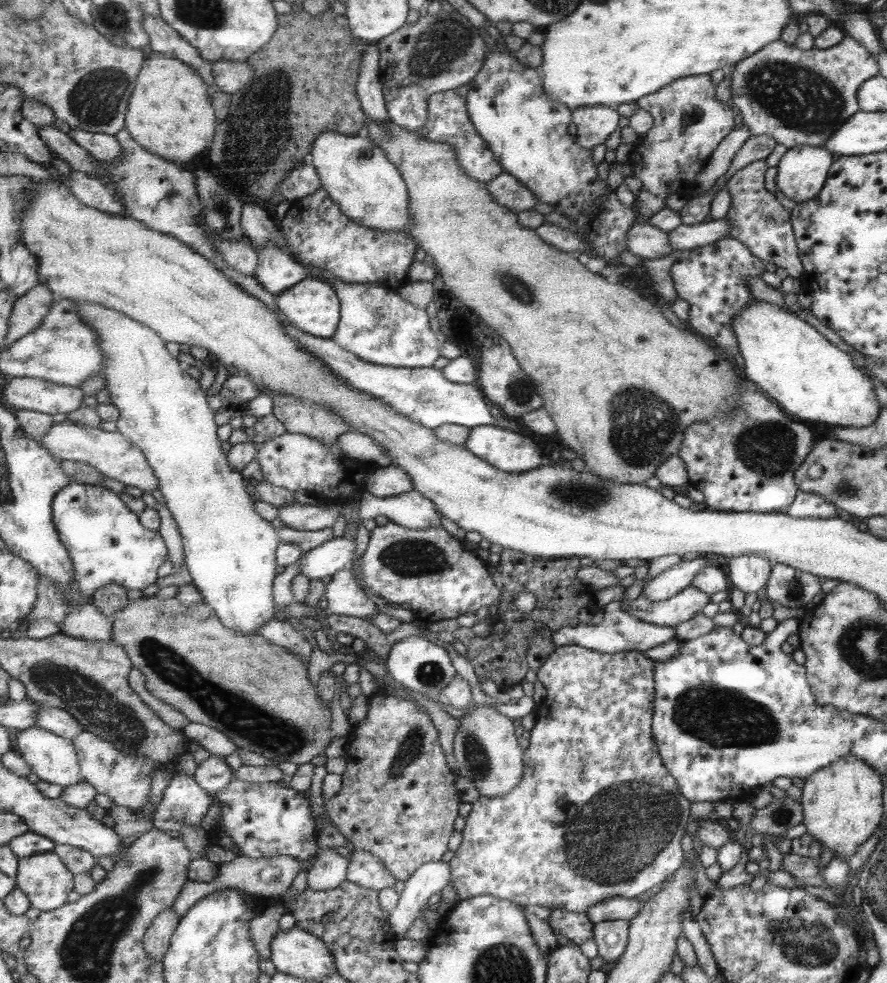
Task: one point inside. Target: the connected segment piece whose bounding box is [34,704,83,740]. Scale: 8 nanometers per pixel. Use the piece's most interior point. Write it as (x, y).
(61, 722)

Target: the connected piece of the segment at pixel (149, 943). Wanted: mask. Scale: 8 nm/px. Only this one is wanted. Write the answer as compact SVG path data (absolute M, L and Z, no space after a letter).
M169 908L169 911L165 911L155 919L145 935L144 945L151 957L156 958L158 962L162 962L169 952L174 932L178 929L181 920L172 908Z

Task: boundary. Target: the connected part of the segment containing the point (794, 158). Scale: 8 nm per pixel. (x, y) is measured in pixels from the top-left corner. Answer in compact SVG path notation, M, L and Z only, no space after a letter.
M793 146L775 166L776 188L796 204L816 198L828 179L832 163L832 155L825 147Z

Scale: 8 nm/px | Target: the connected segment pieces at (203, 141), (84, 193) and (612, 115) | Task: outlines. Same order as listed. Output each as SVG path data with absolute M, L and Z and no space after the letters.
M152 52L138 82L135 98L130 100L126 129L147 151L168 161L184 163L195 160L213 144L219 120L212 105L212 91L192 66L179 58Z
M72 171L68 176L67 188L85 205L113 215L128 216L126 208L119 204L116 196L99 180L79 171Z
M584 106L572 110L572 121L576 126L576 143L592 151L592 146L604 143L607 136L617 128L619 114L614 107Z

